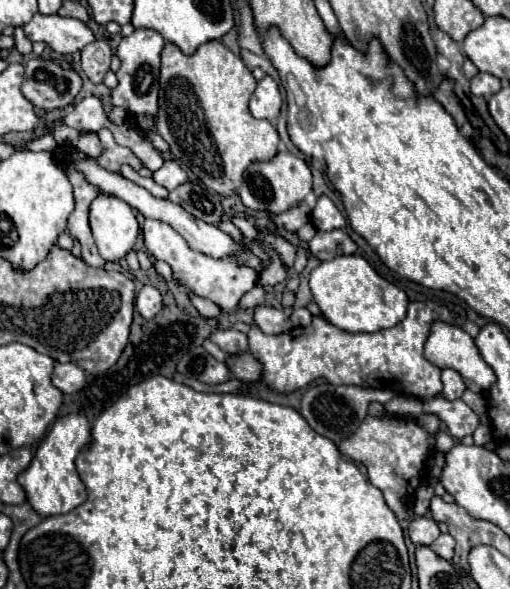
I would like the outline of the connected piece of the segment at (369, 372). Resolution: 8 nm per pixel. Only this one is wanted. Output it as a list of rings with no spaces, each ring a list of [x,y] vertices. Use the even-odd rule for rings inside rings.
[[[425,300],[425,302],[411,302],[407,308],[407,316],[405,320],[401,320],[397,326],[387,328],[387,330],[379,330],[373,334],[367,332],[359,332],[359,334],[351,334],[351,332],[343,332],[337,326],[333,326],[331,322],[325,320],[325,316],[313,316],[309,326],[299,326],[293,328],[289,332],[283,332],[279,336],[267,336],[263,334],[257,326],[251,326],[249,330],[249,350],[263,362],[263,380],[277,392],[293,392],[297,388],[307,386],[309,382],[317,380],[317,378],[325,378],[329,384],[353,384],[353,386],[363,386],[363,388],[385,388],[385,390],[393,390],[399,396],[409,396],[415,400],[427,400],[433,396],[439,396],[443,390],[441,384],[441,368],[437,368],[435,364],[431,364],[425,356],[423,356],[423,346],[429,338],[431,326],[441,320],[445,324],[459,324],[459,318],[447,310],[445,306]]]

